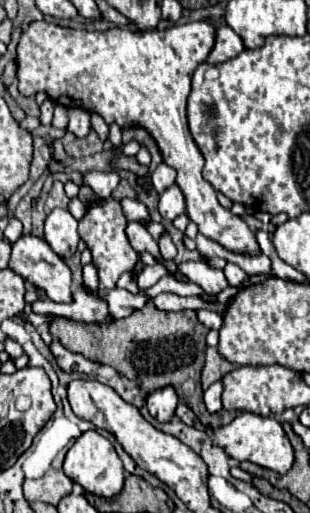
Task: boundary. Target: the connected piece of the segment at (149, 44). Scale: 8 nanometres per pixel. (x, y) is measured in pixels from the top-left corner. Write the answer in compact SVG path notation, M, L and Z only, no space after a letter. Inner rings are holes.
M46 21L30 23L18 45L18 89L22 95L36 95L38 91L46 91L54 103L64 107L82 107L86 111L96 111L104 117L106 123L118 123L120 127L140 125L150 131L154 141L158 143L164 161L178 171L176 185L182 189L186 197L186 213L198 225L198 231L208 239L216 239L228 251L240 251L244 255L256 255L260 251L256 235L250 231L246 221L230 209L224 209L218 199L214 187L204 181L202 167L204 157L196 147L188 123L186 123L186 97L190 93L190 79L194 69L206 61L216 41L216 25L212 21L192 21L186 25L176 25L170 29L152 29L152 31L130 31L114 27L106 33L102 31L80 31L80 29L64 29Z

